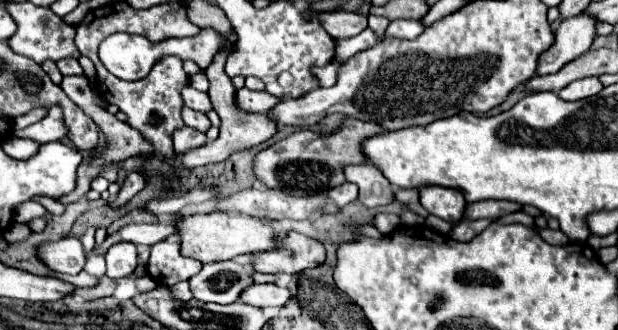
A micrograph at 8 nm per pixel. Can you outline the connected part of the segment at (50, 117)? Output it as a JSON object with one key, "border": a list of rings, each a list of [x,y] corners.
{"border":[[[51,108],[51,112],[47,112],[47,116],[41,122],[21,130],[19,138],[33,138],[39,144],[47,144],[47,142],[55,142],[55,140],[65,138],[63,116],[59,116],[59,108]]]}

